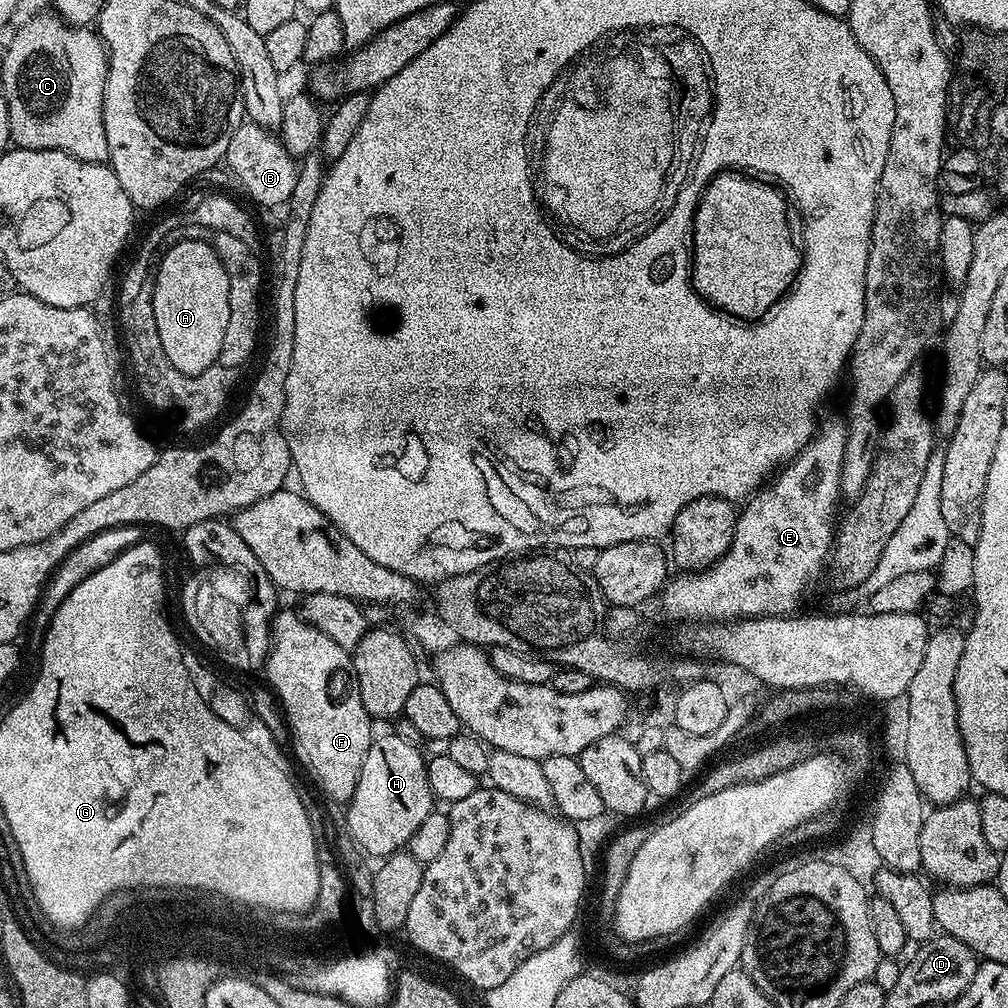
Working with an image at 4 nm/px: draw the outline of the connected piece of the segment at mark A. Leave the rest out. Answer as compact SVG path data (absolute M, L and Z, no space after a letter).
M177 239L165 251L157 267L153 310L154 319L158 322L158 338L162 338L162 350L166 350L166 358L170 358L170 366L174 366L174 370L197 376L219 361L222 337L226 335L226 322L230 322L230 278L223 262L207 240Z

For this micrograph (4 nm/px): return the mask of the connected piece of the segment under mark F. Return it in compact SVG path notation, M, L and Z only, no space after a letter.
M277 611L276 616L272 620L272 648L268 651L268 659L266 661L266 673L268 672L268 680L272 683L272 688L276 691L276 696L280 699L280 704L284 707L284 716L288 719L288 728L292 731L292 748L296 751L294 760L301 764L302 767L308 768L308 772L312 775L312 780L329 796L332 800L337 800L340 806L347 805L351 800L354 790L358 786L358 774L362 770L362 762L366 762L366 754L370 750L374 739L374 731L372 732L373 717L369 716L366 706L362 706L362 694L358 690L358 674L354 670L354 662L350 653L342 646L338 646L338 642L334 642L334 638L326 638L326 634L322 634L322 630L318 630L314 626L310 626L304 621L303 615L299 611L284 612Z

